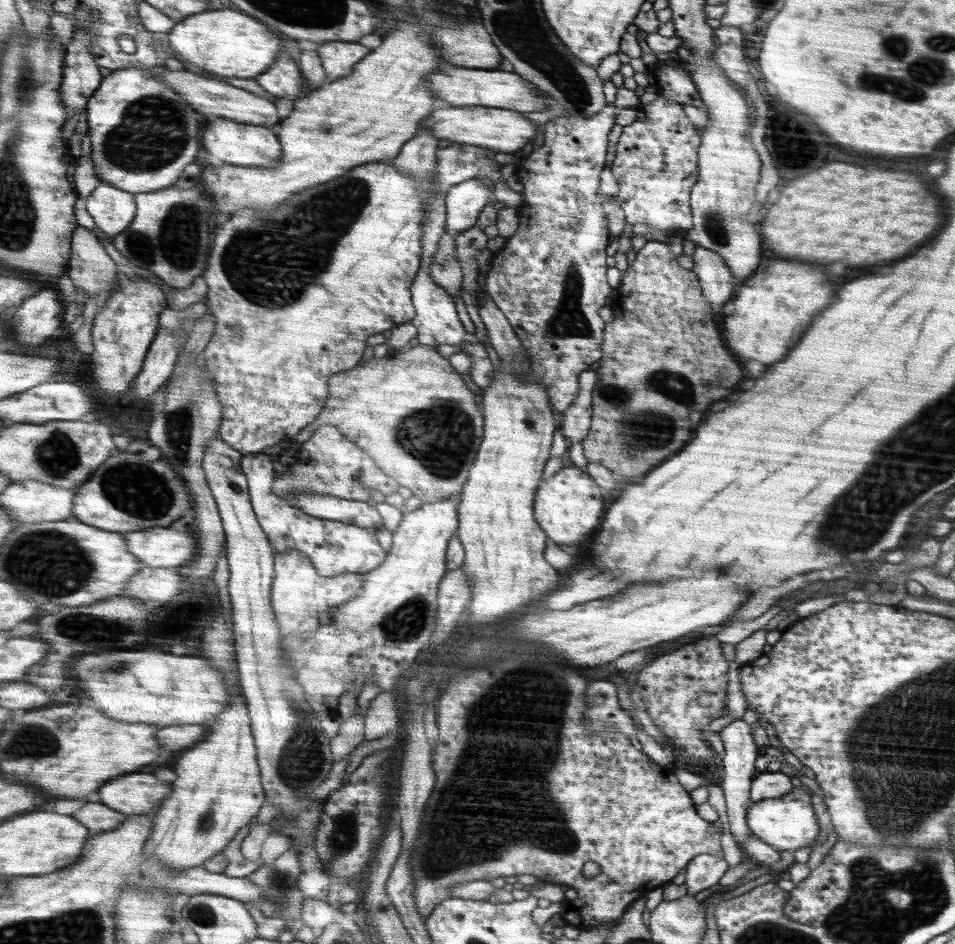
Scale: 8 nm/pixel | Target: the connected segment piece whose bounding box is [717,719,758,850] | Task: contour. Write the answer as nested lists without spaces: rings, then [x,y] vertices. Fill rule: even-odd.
[[[736,719],[728,724],[728,726],[725,726],[719,733],[726,749],[726,752],[724,752],[724,756],[726,756],[724,758],[726,774],[717,776],[717,780],[718,785],[722,786],[724,791],[730,832],[741,850],[743,850],[741,848],[743,842],[746,842],[748,837],[753,836],[748,828],[746,818],[748,808],[750,808],[750,784],[752,784],[752,778],[754,778],[754,762],[756,762],[756,756],[758,756],[758,746],[754,744],[752,731],[752,726],[742,722],[742,719]]]

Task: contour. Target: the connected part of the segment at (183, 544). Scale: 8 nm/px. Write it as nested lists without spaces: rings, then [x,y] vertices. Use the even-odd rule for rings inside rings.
[[[170,528],[141,530],[124,537],[131,553],[150,568],[179,567],[196,558],[199,550],[194,534]]]

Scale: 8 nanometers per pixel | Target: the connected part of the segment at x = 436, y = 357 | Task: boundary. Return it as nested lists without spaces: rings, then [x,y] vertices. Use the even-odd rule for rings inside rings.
[[[418,345],[386,357],[374,357],[365,361],[364,366],[332,376],[330,388],[332,398],[327,400],[328,408],[324,414],[320,414],[320,418],[316,418],[316,422],[292,442],[306,442],[320,426],[336,426],[348,439],[367,451],[382,472],[391,476],[399,486],[409,488],[411,494],[423,503],[440,502],[463,492],[482,440],[482,424],[486,422],[482,422],[474,394],[466,388],[458,371],[454,372],[449,359],[442,357],[434,346]]]

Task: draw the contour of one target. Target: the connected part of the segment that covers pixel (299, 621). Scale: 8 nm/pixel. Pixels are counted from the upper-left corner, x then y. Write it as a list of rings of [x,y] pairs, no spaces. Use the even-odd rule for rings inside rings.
[[[300,551],[278,552],[273,555],[274,582],[271,602],[282,636],[310,636],[321,625],[318,612],[328,612],[358,596],[366,584],[364,573],[346,573],[323,576],[315,570],[310,558]]]

